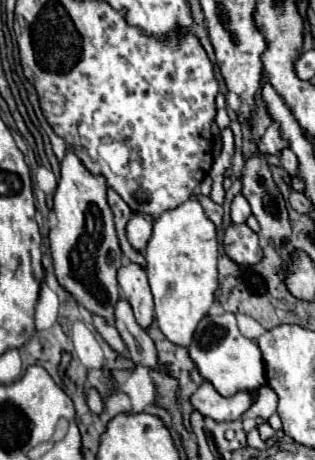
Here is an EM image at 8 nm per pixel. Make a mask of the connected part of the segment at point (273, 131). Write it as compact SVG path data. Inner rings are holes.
M275 122L269 124L267 132L263 134L263 138L261 138L261 142L259 142L259 150L279 156L279 152L281 152L285 146L287 146L287 140L281 138L281 134L279 134L279 124L275 124Z

